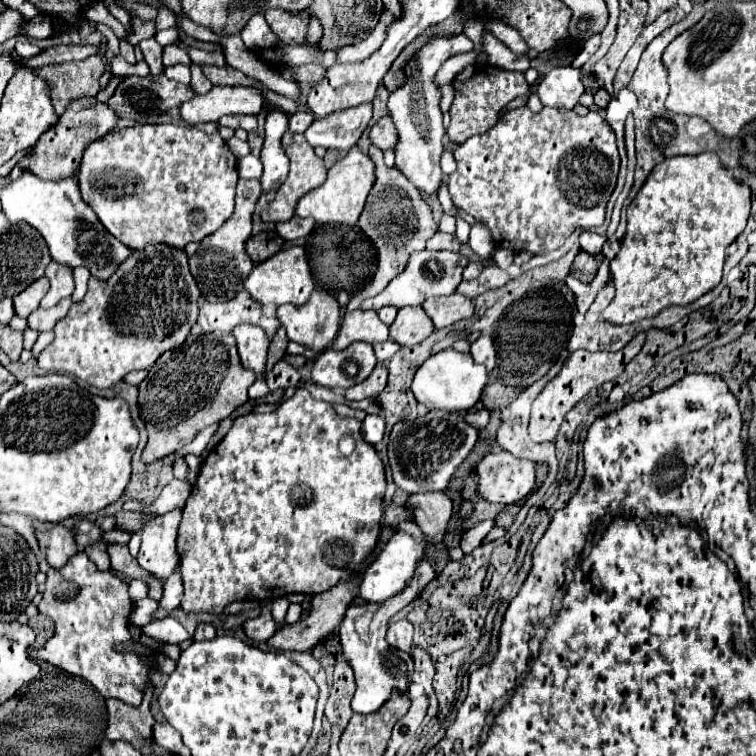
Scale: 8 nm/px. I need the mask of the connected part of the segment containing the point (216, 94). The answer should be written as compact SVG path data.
M213 85L209 93L195 95L179 107L179 115L189 125L219 121L223 115L257 115L265 105L265 97L255 87Z

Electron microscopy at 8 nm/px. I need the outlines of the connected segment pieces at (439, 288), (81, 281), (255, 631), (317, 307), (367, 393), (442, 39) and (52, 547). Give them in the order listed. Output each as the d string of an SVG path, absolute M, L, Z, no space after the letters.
M423 249L423 251L415 251L411 253L409 261L407 261L407 267L375 297L371 299L365 299L361 309L381 309L385 305L393 305L397 309L401 307L407 307L407 305L421 305L425 299L429 297L437 297L437 295L449 295L449 293L455 293L459 281L461 281L461 275L463 275L463 269L469 265L469 259L461 253L451 253L451 251L429 251L429 249Z
M75 267L73 275L75 275L75 291L73 291L71 299L73 299L73 301L79 301L79 299L83 299L83 295L87 293L87 281L89 281L91 273L89 273L87 267Z
M261 605L261 615L255 617L255 619L247 619L243 623L243 629L245 629L245 635L251 641L255 641L255 643L267 641L275 633L275 629L277 629L277 625L275 625L275 621L271 617L271 609Z
M313 291L309 301L303 305L287 303L277 307L277 317L287 329L287 337L291 341L323 351L329 343L333 343L339 331L341 307L335 295L327 291Z
M375 367L373 373L359 385L355 385L353 389L347 389L345 399L347 401L361 401L361 399L371 399L377 397L387 385L387 369L383 367Z
M431 33L427 43L413 53L413 57L405 65L405 83L395 89L389 95L387 109L393 119L393 125L399 133L397 145L395 145L395 165L425 193L433 195L439 189L441 183L441 169L439 169L439 157L443 153L443 121L441 121L441 85L435 83L435 75L441 69L441 65L457 55L471 51L473 43L465 33Z
M53 525L45 531L35 531L35 537L39 541L39 549L45 555L47 563L51 567L63 567L71 555L75 555L77 545L73 539L73 531L65 529L63 525Z

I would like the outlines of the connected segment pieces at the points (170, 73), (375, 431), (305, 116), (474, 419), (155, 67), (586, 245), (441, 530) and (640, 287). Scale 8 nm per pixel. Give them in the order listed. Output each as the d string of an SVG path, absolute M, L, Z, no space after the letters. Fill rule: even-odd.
M173 65L173 67L165 67L165 75L173 81L179 81L183 85L189 85L191 81L191 73L187 65Z
M367 415L363 419L363 437L375 445L383 439L383 433L385 433L385 419L381 415Z
M295 113L289 119L289 131L291 133L305 133L305 129L311 125L313 119L315 119L313 113Z
M487 409L467 411L467 421L471 421L471 425L475 425L477 429L483 429L489 423L489 411Z
M155 37L141 41L139 47L143 52L144 60L149 65L149 69L151 69L151 75L161 75L163 73L163 63L161 63L163 47L155 41Z
M585 231L585 233L581 233L579 243L581 243L581 249L587 251L587 253L601 253L601 247L605 243L605 235L599 235L599 233L593 233L593 231Z
M413 493L409 495L405 507L411 511L413 521L421 527L429 543L437 545L445 537L447 523L451 519L451 499L439 493Z
M711 151L701 155L679 155L657 165L637 197L627 207L627 231L621 251L609 263L615 297L603 309L601 319L613 325L633 325L645 317L655 317L671 305L687 307L707 291L719 285L723 275L725 249L743 233L751 211L751 191L735 181Z

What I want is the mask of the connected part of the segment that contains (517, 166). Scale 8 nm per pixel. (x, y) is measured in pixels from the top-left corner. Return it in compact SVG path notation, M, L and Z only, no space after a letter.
M527 107L511 109L503 117L499 117L499 121L489 131L485 131L481 135L473 135L463 145L459 145L455 149L455 159L457 159L457 171L449 175L449 193L451 193L453 203L457 207L461 207L463 211L467 211L471 217L475 217L479 223L487 225L493 233L493 241L497 247L505 247L511 251L527 249L531 253L555 251L563 245L563 241L575 229L579 229L579 227L581 229L593 229L593 227L603 225L605 207L607 207L607 201L615 189L615 181L617 181L617 173L619 173L619 153L615 149L615 133L609 127L609 123L595 111L589 111L585 117L581 117L575 111L559 111L559 109L547 109L547 107L541 113L531 113Z

